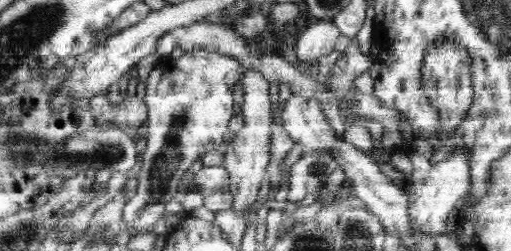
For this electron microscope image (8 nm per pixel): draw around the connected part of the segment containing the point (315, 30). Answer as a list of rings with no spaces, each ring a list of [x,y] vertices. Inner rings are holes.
[[[332,20],[309,21],[309,26],[294,40],[291,47],[296,60],[309,62],[332,52],[339,36],[341,31]]]

